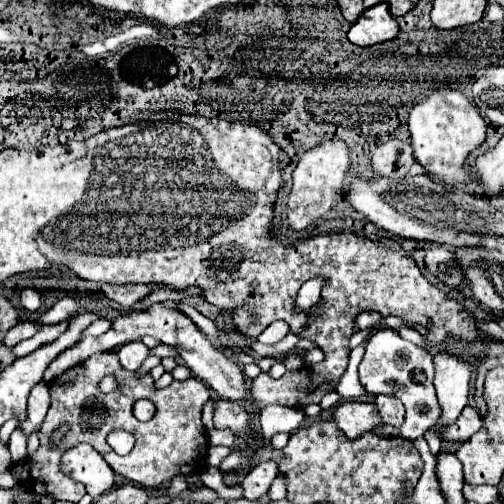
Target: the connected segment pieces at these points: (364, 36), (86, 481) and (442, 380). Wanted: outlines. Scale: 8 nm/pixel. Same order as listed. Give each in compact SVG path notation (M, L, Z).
M376 4L374 8L366 10L356 24L352 24L348 32L348 40L356 46L368 48L386 40L396 38L400 32L396 18L390 16L390 10L386 4Z
M76 444L66 450L60 458L60 468L72 480L82 482L92 498L102 496L116 484L114 470L90 444Z
M438 352L434 356L434 388L440 404L440 418L436 426L442 430L444 426L452 424L462 408L468 404L468 390L470 390L470 376L472 376L472 364L448 354Z

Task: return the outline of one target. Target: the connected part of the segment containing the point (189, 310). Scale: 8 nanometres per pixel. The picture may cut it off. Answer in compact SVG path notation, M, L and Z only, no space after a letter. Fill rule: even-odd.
M178 302L174 308L182 310L190 320L194 320L194 322L200 326L200 330L202 330L210 340L218 340L218 330L216 330L216 326L214 326L212 320L204 318L204 316L202 316L200 312L196 312L192 306L186 306L186 304L182 304L182 302Z

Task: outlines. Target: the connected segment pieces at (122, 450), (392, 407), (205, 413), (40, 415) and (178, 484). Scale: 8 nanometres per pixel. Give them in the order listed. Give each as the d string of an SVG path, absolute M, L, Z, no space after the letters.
M112 430L106 438L106 442L110 444L110 448L116 452L116 454L128 454L134 446L134 436L126 430Z
M376 396L376 406L378 406L378 412L382 416L382 422L384 424L390 424L390 426L402 426L404 422L404 406L398 398L392 398L392 396Z
M213 399L208 400L202 410L202 422L206 428L206 430L212 430L214 428L214 423L212 421L214 414L214 405L215 401Z
M42 380L32 388L28 396L28 420L20 424L20 428L28 436L42 424L42 420L46 418L48 406L50 406L50 390L48 390L48 382Z
M184 474L174 476L174 480L172 480L170 484L172 484L172 486L164 492L164 496L176 496L176 494L180 494L180 492L184 492L184 490L188 488L188 484L186 484L186 476L184 476Z

